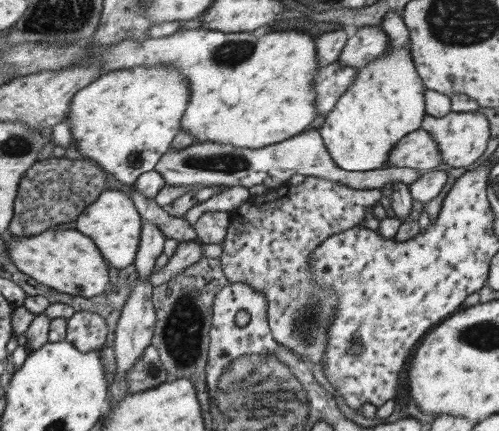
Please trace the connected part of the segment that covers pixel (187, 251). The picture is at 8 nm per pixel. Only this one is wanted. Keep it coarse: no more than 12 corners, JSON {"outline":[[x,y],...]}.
{"outline":[[179,242],[165,265],[147,276],[159,286],[201,259],[201,242]]}

